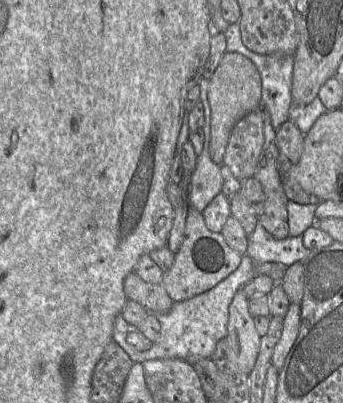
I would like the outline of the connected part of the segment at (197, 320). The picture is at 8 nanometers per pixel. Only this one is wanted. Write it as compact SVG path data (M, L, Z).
M243 255L239 267L215 287L190 299L174 302L166 313L155 314L161 324L161 335L157 341L153 342L149 350L138 352L128 344L127 334L130 329L135 328L130 327L122 314L119 314L115 319L113 340L126 351L134 363L143 363L153 359L177 358L195 365L201 359L211 358L217 343L226 337L229 306L235 293L256 275L267 275L275 282L281 282L287 268L286 265L275 262L257 265L249 256Z

